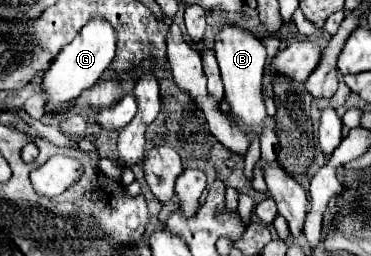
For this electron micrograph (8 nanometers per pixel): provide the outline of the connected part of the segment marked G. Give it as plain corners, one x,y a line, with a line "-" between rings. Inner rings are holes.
91,20
77,38
63,48
63,52
57,56
55,64
45,72
41,88
47,96
45,102
45,114
63,114
75,104
75,100
95,84
101,74
107,70
115,56
115,30
107,20

